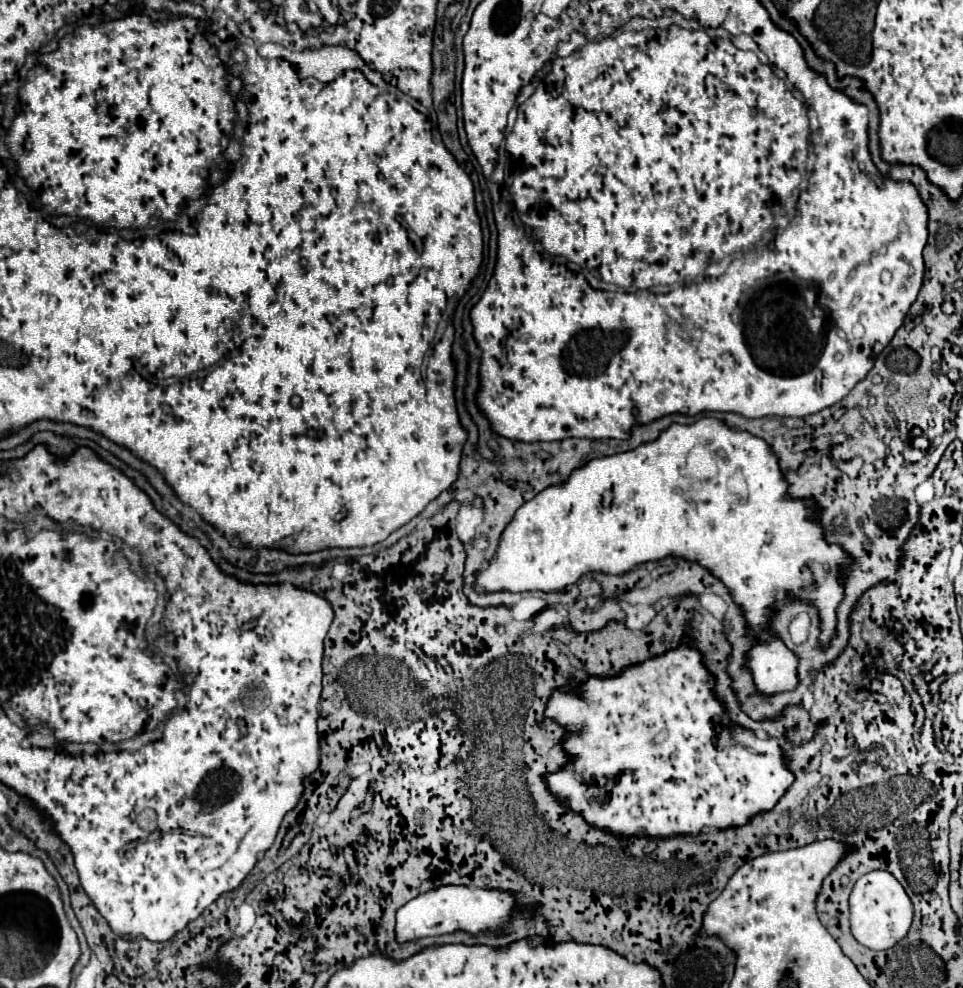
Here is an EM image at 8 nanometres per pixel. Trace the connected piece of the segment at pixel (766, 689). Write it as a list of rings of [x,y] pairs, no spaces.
[[[770,640],[766,644],[758,644],[748,654],[756,688],[764,694],[776,694],[784,690],[792,690],[798,684],[796,678],[796,656],[780,642]]]

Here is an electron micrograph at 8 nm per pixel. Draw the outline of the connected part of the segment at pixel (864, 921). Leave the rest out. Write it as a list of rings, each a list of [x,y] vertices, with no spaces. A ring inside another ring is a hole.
[[[872,872],[872,874],[862,876],[854,884],[854,890],[850,894],[850,926],[852,926],[852,936],[860,944],[870,948],[870,950],[888,950],[888,948],[892,948],[900,940],[900,934],[904,938],[904,934],[908,932],[908,928],[912,924],[912,908],[910,908],[910,904],[912,902],[908,898],[908,894],[904,892],[900,882],[890,872]]]

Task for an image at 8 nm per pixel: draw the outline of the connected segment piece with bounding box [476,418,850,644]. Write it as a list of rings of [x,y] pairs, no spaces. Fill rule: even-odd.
[[[700,418],[690,426],[672,424],[658,440],[624,454],[596,458],[588,462],[588,466],[574,470],[566,484],[550,486],[520,506],[500,538],[496,556],[476,576],[476,590],[554,592],[564,590],[566,584],[574,584],[582,574],[592,570],[622,574],[642,562],[674,554],[686,560],[696,560],[712,570],[712,574],[730,588],[734,602],[744,610],[746,620],[754,630],[766,626],[770,614],[768,606],[776,596],[792,594],[812,600],[822,620],[820,642],[828,644],[836,626],[836,606],[844,596],[844,590],[838,584],[838,574],[842,566],[848,566],[850,558],[840,546],[828,546],[824,542],[820,524],[810,520],[810,502],[790,500],[786,488],[788,484],[784,482],[776,456],[762,438],[730,430],[716,418]],[[698,444],[712,452],[718,466],[718,472],[706,480],[696,480],[684,470],[690,450]]]

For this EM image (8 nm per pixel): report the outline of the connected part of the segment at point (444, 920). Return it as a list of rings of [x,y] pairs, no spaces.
[[[440,886],[436,890],[416,896],[396,912],[396,940],[406,942],[454,930],[466,930],[472,934],[478,934],[484,928],[496,930],[496,926],[510,920],[514,906],[516,898],[508,892],[468,888],[468,886]]]

